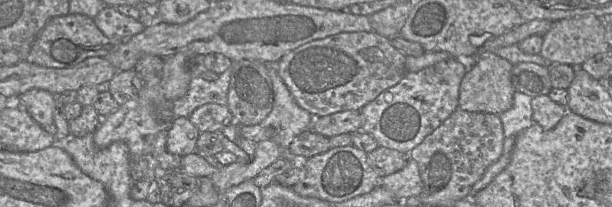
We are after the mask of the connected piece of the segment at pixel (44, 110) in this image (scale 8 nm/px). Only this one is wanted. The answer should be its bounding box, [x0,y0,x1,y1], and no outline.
[18,89,56,131]

